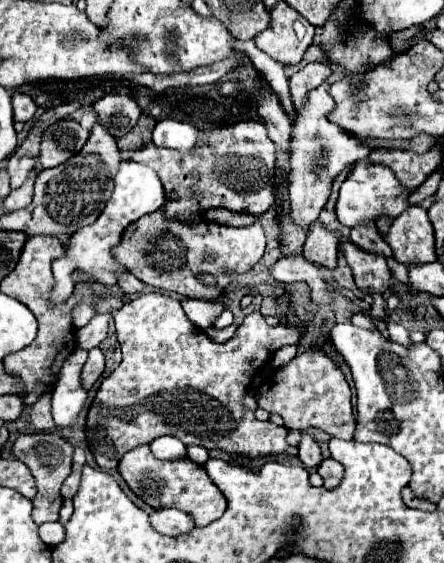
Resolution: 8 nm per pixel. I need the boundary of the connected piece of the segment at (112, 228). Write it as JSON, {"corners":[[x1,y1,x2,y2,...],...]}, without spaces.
{"corners":[[122,162,114,178,112,198,108,200,104,212,98,216,98,220,92,226,84,226,64,242,64,254,62,254,64,262,70,260,70,264,76,266,74,270,88,274,88,282,114,286,118,276,128,270,114,258,112,248,118,246,118,242,122,242,122,234,132,222,136,222,144,214,152,214,154,210,158,210,164,204,164,200,166,194,162,182,152,168,136,162]]}

